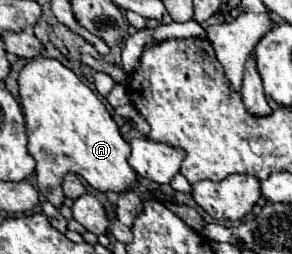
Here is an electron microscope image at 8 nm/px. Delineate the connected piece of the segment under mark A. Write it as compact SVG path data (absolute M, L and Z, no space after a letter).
M36 57L20 69L18 93L26 119L28 153L36 159L38 189L52 205L58 207L64 201L60 183L66 173L82 175L102 193L122 193L138 183L134 169L126 161L130 145L122 139L104 103L74 71L56 59Z

